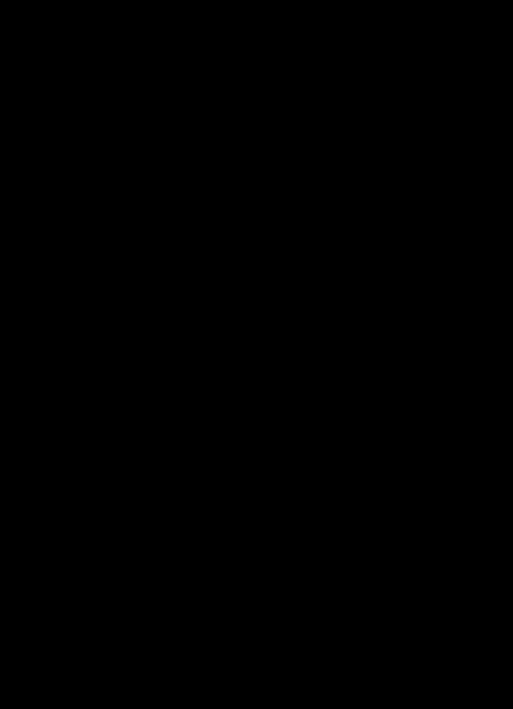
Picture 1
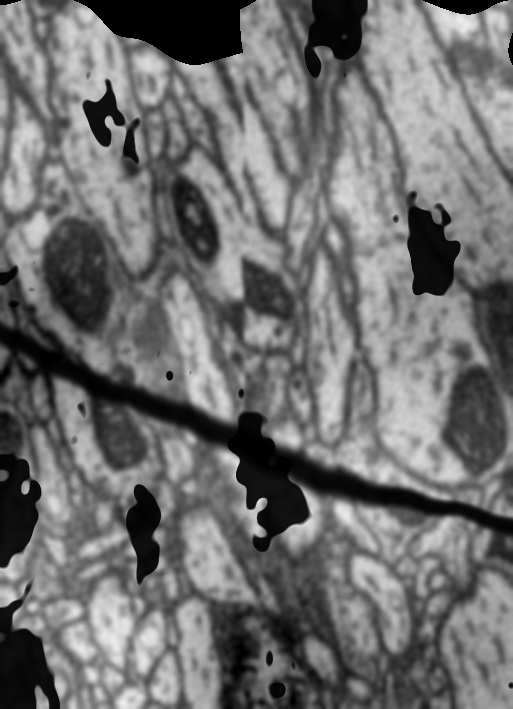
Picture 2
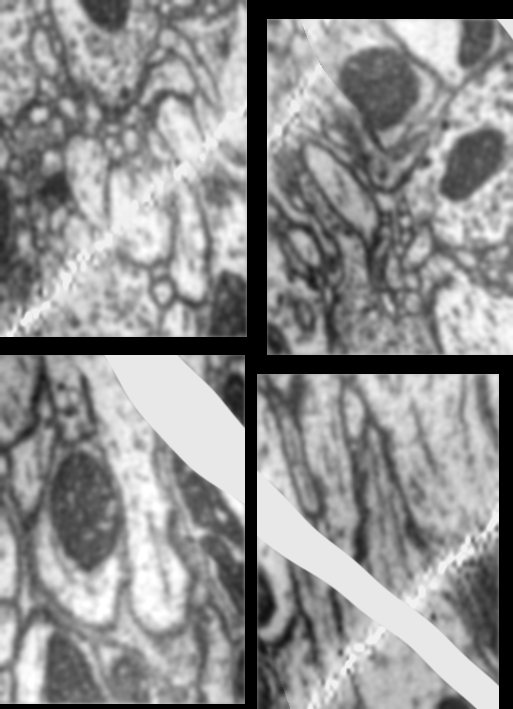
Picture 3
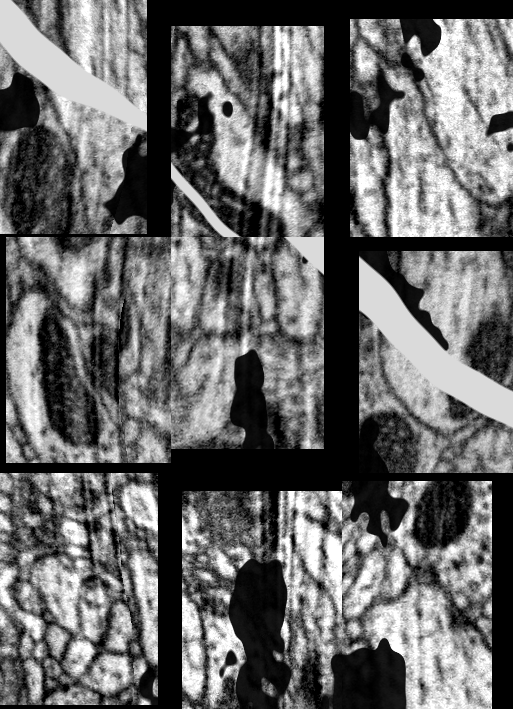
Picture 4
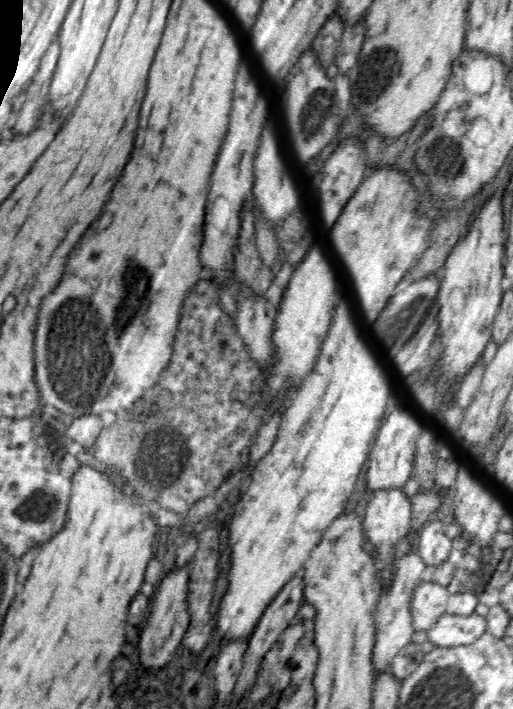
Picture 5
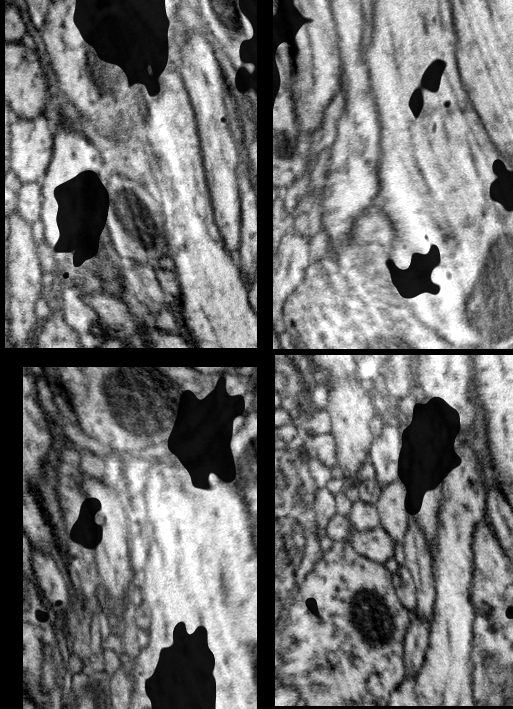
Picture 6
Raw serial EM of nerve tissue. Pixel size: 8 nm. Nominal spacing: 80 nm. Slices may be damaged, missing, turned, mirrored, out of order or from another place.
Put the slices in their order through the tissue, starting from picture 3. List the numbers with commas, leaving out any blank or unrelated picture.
3, 4, 2, 6, 5

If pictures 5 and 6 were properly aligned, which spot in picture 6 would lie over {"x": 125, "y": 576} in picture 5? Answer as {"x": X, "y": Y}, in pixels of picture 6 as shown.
{"x": 157, "y": 520}

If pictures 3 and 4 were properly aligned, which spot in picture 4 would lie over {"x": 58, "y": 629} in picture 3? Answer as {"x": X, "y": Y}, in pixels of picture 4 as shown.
{"x": 49, "y": 322}

